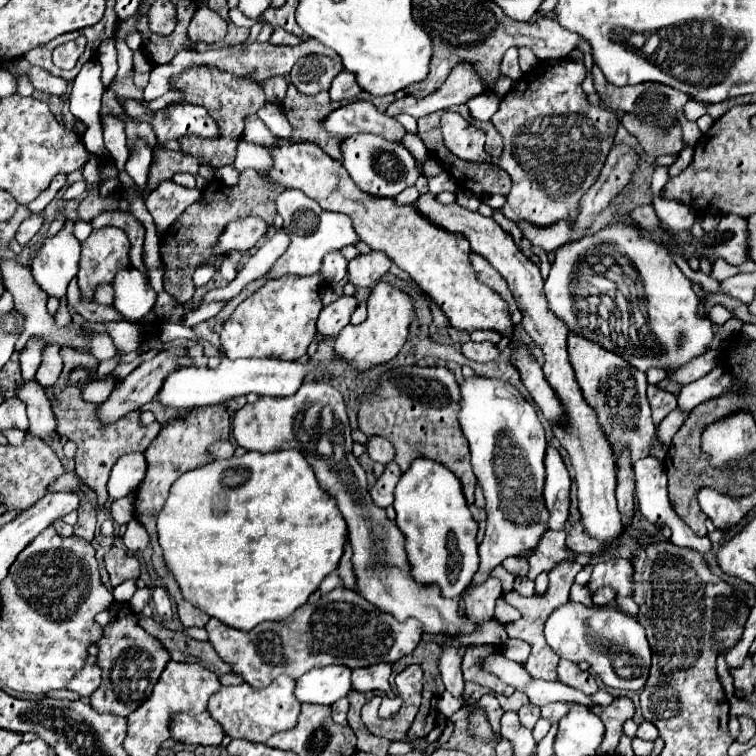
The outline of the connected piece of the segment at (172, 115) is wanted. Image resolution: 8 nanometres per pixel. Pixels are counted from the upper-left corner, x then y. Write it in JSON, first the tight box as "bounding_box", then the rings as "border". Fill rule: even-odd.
{"bounding_box":[123,99,221,143],"border":[[[125,99],[123,107],[131,119],[149,121],[159,143],[179,141],[185,135],[197,135],[201,139],[221,139],[215,119],[211,119],[211,115],[201,105],[169,103],[167,107],[153,111],[147,107],[147,101]]]}

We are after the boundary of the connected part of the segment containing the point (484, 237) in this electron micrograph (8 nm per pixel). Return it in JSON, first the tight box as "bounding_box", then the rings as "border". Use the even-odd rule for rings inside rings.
{"bounding_box":[415,193,623,545],"border":[[[431,193],[421,195],[415,205],[425,217],[429,217],[439,227],[443,227],[451,233],[465,235],[471,243],[471,251],[483,255],[509,283],[509,289],[517,301],[517,307],[523,313],[521,325],[531,335],[531,339],[541,347],[541,351],[545,355],[545,365],[543,365],[545,379],[547,379],[547,383],[551,383],[551,389],[555,391],[555,395],[559,397],[561,407],[563,407],[563,421],[553,425],[553,433],[555,433],[557,441],[567,449],[573,469],[575,469],[579,511],[583,515],[585,533],[589,533],[589,537],[593,537],[605,545],[619,543],[623,537],[623,523],[621,523],[621,515],[617,511],[617,501],[615,501],[615,487],[617,487],[617,477],[615,477],[615,469],[613,469],[615,459],[613,459],[609,441],[605,439],[605,435],[597,423],[593,409],[585,403],[581,389],[575,381],[575,371],[567,357],[569,329],[547,309],[547,299],[545,299],[545,291],[543,291],[545,279],[541,277],[539,267],[519,251],[513,237],[507,231],[503,231],[493,217],[483,217],[479,211],[469,211],[457,203],[441,205],[435,201],[435,197]]]}

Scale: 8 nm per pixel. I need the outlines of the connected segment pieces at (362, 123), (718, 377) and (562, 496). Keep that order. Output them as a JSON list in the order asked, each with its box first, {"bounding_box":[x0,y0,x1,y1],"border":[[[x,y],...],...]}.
[{"bounding_box":[323,101,403,141],"border":[[[353,101],[335,111],[331,111],[323,121],[331,135],[355,135],[355,133],[383,133],[387,139],[401,141],[403,127],[389,115],[381,115],[371,101]]]},{"bounding_box":[677,367,733,413],"border":[[[715,367],[709,375],[685,385],[677,397],[677,409],[681,413],[689,413],[695,405],[707,401],[707,399],[713,399],[713,397],[719,397],[727,391],[733,391],[733,383],[731,383],[731,375],[721,369],[721,367]]]},{"bounding_box":[545,447,571,529],"border":[[[547,447],[545,455],[545,503],[551,513],[549,529],[565,529],[565,523],[569,519],[569,489],[571,489],[571,477],[569,471],[555,447]]]}]

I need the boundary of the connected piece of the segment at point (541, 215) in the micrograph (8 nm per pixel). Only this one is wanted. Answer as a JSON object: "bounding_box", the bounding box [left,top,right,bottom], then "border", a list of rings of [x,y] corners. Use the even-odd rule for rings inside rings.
{"bounding_box":[441,59,617,225],"border":[[[549,59],[537,63],[531,71],[527,71],[515,85],[511,93],[507,93],[501,103],[497,113],[493,115],[493,125],[499,129],[503,135],[503,155],[501,157],[491,157],[485,151],[485,133],[471,127],[459,113],[445,111],[441,117],[441,129],[443,129],[443,139],[447,149],[465,159],[465,161],[489,161],[499,167],[503,167],[511,179],[513,179],[513,189],[507,195],[507,203],[503,205],[501,213],[515,223],[525,219],[533,225],[551,225],[559,219],[573,219],[577,211],[577,201],[581,195],[595,183],[601,167],[605,165],[607,153],[613,145],[613,137],[617,131],[617,115],[605,107],[595,107],[587,101],[587,95],[581,87],[585,79],[585,65],[577,63],[573,59]]]}

